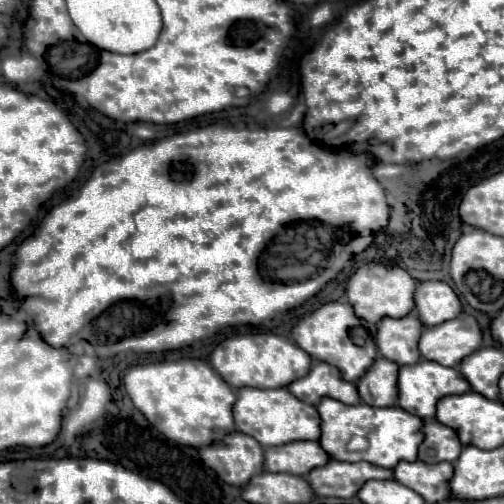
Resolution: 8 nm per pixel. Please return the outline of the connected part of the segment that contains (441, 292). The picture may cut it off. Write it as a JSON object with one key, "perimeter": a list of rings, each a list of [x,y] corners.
{"perimeter":[[[421,281],[415,287],[415,311],[425,327],[445,323],[461,313],[459,297],[443,281]]]}

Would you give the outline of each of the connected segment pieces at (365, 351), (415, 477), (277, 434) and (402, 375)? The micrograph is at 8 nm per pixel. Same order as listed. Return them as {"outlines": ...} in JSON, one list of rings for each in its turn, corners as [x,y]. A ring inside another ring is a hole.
{"outlines":[[[[331,301],[321,305],[317,311],[303,317],[293,327],[291,335],[293,335],[293,341],[305,353],[309,353],[317,361],[325,361],[337,367],[341,377],[345,377],[351,383],[355,383],[371,367],[373,359],[377,357],[377,347],[375,347],[375,339],[373,339],[373,331],[369,323],[363,319],[357,319],[349,303],[345,301]]],[[[399,461],[397,467],[393,469],[395,481],[403,483],[405,487],[413,489],[419,493],[425,503],[439,503],[449,497],[447,481],[453,475],[453,465],[443,461],[443,463],[423,463],[423,461]]],[[[241,387],[233,405],[233,419],[237,431],[255,437],[263,447],[291,443],[291,441],[317,441],[321,435],[321,419],[317,409],[309,403],[301,403],[295,395],[283,389],[255,389]]],[[[423,359],[419,363],[415,363],[415,365],[403,365],[399,369],[397,387],[399,387],[399,401],[397,401],[397,405],[401,409],[405,409],[407,413],[417,415],[421,419],[433,419],[435,417],[435,405],[437,405],[437,401],[441,397],[459,395],[459,393],[467,393],[469,391],[469,383],[459,373],[459,369],[445,367],[445,365],[439,365],[435,361],[423,361]]]]}

